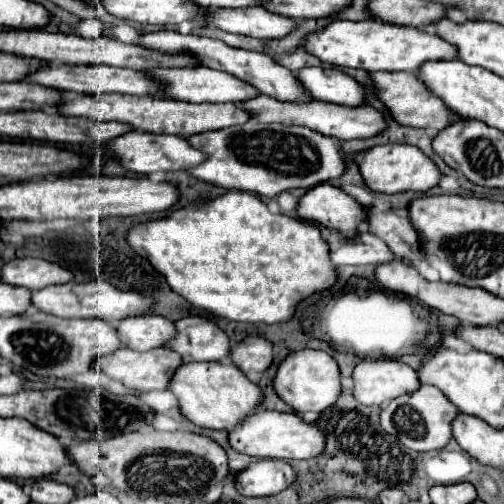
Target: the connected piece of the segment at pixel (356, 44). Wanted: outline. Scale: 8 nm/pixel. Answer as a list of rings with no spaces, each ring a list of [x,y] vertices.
[[[372,18],[360,22],[334,20],[328,26],[306,34],[302,46],[306,48],[308,54],[320,58],[326,64],[340,68],[362,68],[366,72],[376,72],[376,70],[416,72],[422,62],[456,58],[456,48],[444,42],[436,34],[428,34],[412,26],[384,24],[382,20],[372,20]]]

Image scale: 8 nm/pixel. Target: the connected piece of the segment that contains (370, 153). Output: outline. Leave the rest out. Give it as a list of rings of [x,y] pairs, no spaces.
[[[384,144],[384,146],[374,146],[364,152],[356,152],[354,156],[356,166],[360,168],[360,174],[366,182],[366,186],[374,192],[384,192],[384,194],[396,194],[404,190],[412,192],[426,192],[434,188],[440,180],[440,170],[436,164],[422,154],[416,146],[410,144]]]

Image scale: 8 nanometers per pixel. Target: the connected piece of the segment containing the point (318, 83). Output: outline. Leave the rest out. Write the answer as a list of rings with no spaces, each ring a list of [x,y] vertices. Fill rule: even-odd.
[[[332,66],[302,68],[296,74],[296,80],[314,100],[346,104],[346,106],[360,106],[364,102],[362,86],[354,78]]]

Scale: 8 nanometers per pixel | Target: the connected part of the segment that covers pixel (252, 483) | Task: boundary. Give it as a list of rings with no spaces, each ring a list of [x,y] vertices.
[[[258,460],[236,472],[234,486],[242,496],[272,496],[286,490],[296,474],[284,460]]]

